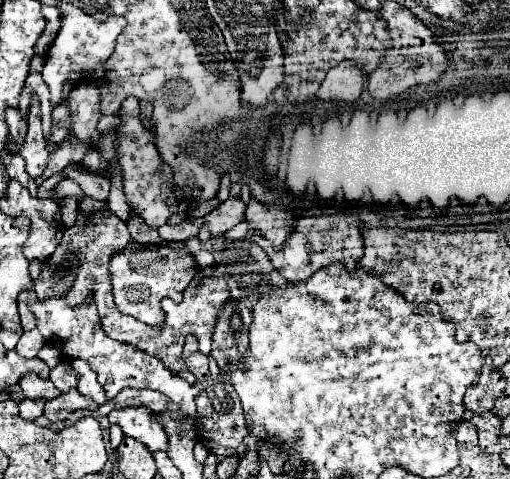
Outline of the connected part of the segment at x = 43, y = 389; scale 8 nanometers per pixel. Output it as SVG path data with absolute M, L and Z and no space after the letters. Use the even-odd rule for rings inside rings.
M33 372L25 374L25 376L19 380L19 386L21 386L25 398L39 398L39 396L43 396L43 398L49 400L49 398L55 398L57 392L59 392L59 390L53 386L51 380L39 378L39 376L33 374Z

